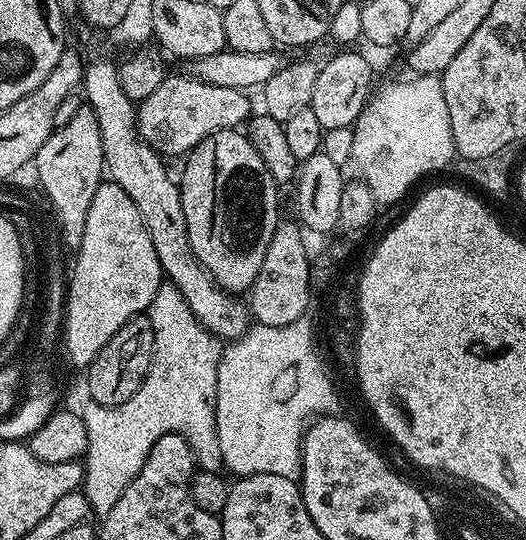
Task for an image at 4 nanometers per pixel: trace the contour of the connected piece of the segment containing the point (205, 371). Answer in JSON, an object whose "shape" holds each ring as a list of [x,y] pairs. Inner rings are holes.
{"shape":[[[170,283],[159,286],[145,315],[151,321],[155,342],[151,366],[137,395],[120,405],[87,403],[81,409],[89,435],[81,492],[99,519],[113,509],[125,487],[133,483],[161,435],[176,433],[185,438],[202,472],[219,473],[224,468],[215,426],[217,367],[224,351],[220,338],[199,322],[185,303],[185,295]]]}

